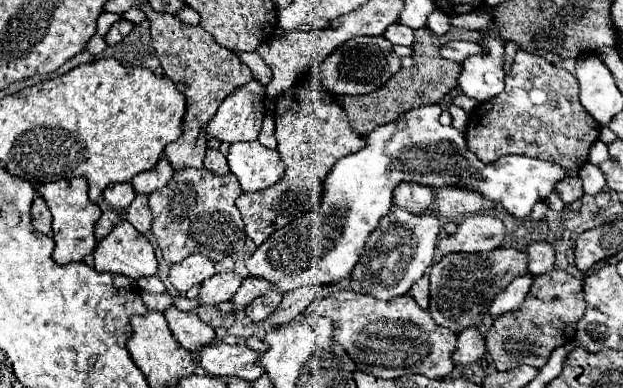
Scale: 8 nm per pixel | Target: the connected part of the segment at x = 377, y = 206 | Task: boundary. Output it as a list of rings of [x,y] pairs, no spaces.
[[[439,105],[409,109],[397,121],[381,125],[367,135],[367,147],[363,151],[339,159],[325,181],[321,207],[315,213],[275,231],[263,243],[247,259],[251,277],[269,281],[281,295],[295,287],[327,287],[349,277],[371,229],[375,229],[375,225],[379,225],[379,217],[393,207],[391,193],[399,181],[415,181],[433,189],[443,185],[467,187],[497,201],[515,217],[529,215],[533,205],[547,199],[547,195],[553,193],[555,183],[563,177],[575,177],[579,173],[583,191],[589,195],[597,195],[605,187],[603,173],[599,173],[599,167],[591,163],[585,163],[581,169],[565,169],[553,161],[541,161],[525,155],[503,155],[499,161],[483,165],[467,149],[463,131],[443,127],[439,123],[439,115]]]

